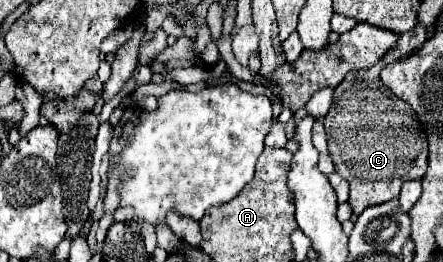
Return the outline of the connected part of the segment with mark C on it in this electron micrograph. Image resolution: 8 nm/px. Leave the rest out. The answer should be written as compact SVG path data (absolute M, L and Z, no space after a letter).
M413 26L399 36L397 44L375 66L347 74L347 78L335 88L333 104L323 124L335 172L349 182L349 204L357 216L369 206L397 198L403 182L421 180L427 170L427 134L423 132L417 114L407 102L389 92L379 78L381 68L419 50L425 40L425 26Z

